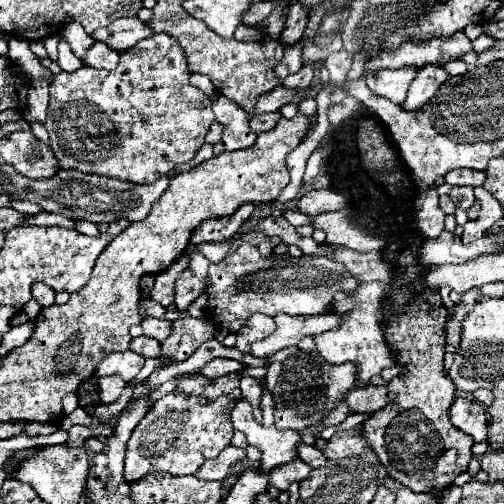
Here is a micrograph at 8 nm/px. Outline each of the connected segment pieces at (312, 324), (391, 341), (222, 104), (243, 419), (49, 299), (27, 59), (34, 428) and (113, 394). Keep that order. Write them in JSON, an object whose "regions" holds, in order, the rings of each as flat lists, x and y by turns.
{"regions":[[[329,312,317,314,317,316,295,316,295,318,281,314,281,316,275,316,275,322,277,322,277,330,269,338,257,340,249,348,251,356,269,358,283,348,297,346,297,342,305,336,317,336,321,332,337,328,337,324,341,324,341,318,331,316]],[[427,288,411,302,401,308,393,308,389,302,383,302,383,316,385,316,385,340,391,348,391,354,399,366,403,366,403,374,393,378,387,384,389,390,389,404,371,414,371,418,363,424,365,438,369,446,377,452,385,468,389,468,389,476,399,480,405,488,413,492,439,492,453,484,453,478,461,472,467,472,467,464,473,458,471,446,473,438,459,432,449,420,449,408,455,398,455,386,449,376,437,376,445,372,443,356,445,356,445,320,447,308,441,302,441,296,435,288]],[[219,96,213,100,213,112,217,122,223,126,223,140,215,144,215,154,253,146,257,134,249,128,249,116,239,104,225,96]],[[239,400,237,408,233,410,233,426,235,426,235,430,241,430,241,432,247,436,247,440,249,440,251,446,257,446,259,450,263,450,263,460,261,460,261,466,259,466,259,472,261,472,261,474,267,474,273,466,277,466,277,464,281,464,281,462,287,462,289,458,297,458,295,446,301,442,299,432,289,430,289,428,279,430,277,426,265,428,265,426,261,426,261,424,257,424,255,418,253,418,253,414,251,414,251,404,249,404,247,400]],[[43,282,33,284,31,294,33,294,33,298,35,298,43,308,47,308,47,306,53,306,53,304,55,304,55,292,53,292,53,288,49,288,49,286,47,286,47,284,43,284]],[[17,36,9,38,9,58,13,62,19,62,33,78,41,78,43,72,47,70,45,66,41,66,41,58,37,58,31,52,29,42,23,40,23,38,17,38]],[[29,424,25,428,25,432,29,436,47,436,47,434,53,434,57,430,57,426,49,426,49,424]],[[105,376,99,378,99,400,101,404,111,404,119,398,119,394,123,392,125,382,119,376]]]}

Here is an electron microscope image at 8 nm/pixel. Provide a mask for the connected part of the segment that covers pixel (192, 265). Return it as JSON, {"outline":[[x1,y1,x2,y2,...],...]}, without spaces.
{"outline":[[193,252,189,256,187,270,177,278,175,282,175,306,177,310,187,310,189,304,205,292,205,282,209,260,201,252]]}

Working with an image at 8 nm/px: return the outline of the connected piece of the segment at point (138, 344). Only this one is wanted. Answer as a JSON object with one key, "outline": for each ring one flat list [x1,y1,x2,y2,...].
{"outline":[[139,336,139,338,133,338,131,340,131,346,129,346,133,352,145,356,145,358,157,358,161,354,161,344,153,338,147,338,147,336]]}

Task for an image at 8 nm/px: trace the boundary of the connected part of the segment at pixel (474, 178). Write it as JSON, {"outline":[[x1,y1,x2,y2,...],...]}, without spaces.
{"outline":[[457,168,445,174,445,182,449,186,481,186,485,182,485,172,477,172,471,168]]}

